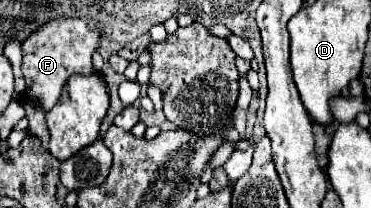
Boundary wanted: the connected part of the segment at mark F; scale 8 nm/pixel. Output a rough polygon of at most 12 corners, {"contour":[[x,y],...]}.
{"contour":[[56,17],[22,43],[24,105],[48,113],[94,71],[98,23]]}

